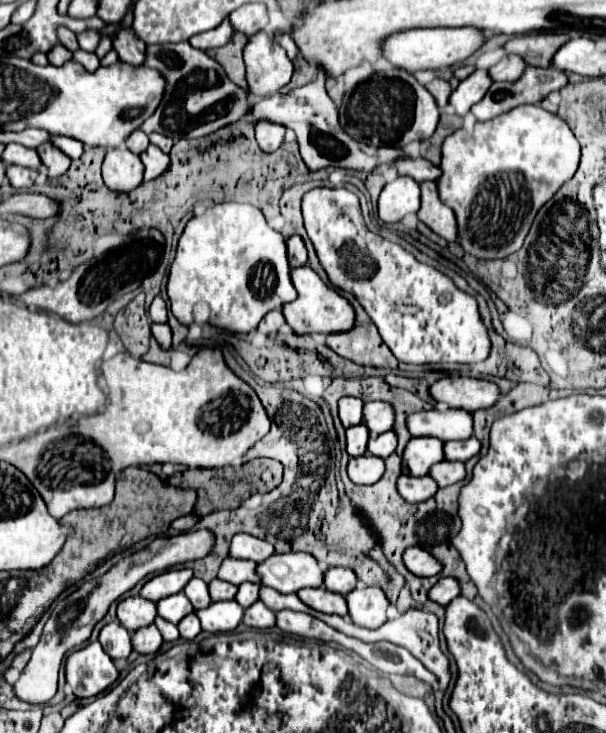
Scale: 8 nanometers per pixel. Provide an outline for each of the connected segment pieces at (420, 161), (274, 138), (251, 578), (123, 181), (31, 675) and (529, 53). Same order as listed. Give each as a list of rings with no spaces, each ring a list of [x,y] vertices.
[[[400,158],[396,162],[396,168],[402,176],[412,176],[416,182],[426,182],[426,180],[438,180],[440,178],[440,168],[430,164],[424,158]]]
[[[258,122],[256,140],[264,152],[274,152],[284,140],[284,126],[276,122]]]
[[[226,558],[220,564],[218,578],[228,580],[230,584],[236,584],[236,586],[240,586],[242,582],[260,582],[260,578],[256,574],[256,562],[236,560],[236,558]]]
[[[126,146],[110,148],[106,152],[104,164],[102,164],[102,176],[110,190],[118,192],[130,192],[142,182],[144,166],[140,162],[138,154],[132,154]]]
[[[208,530],[184,532],[184,534],[176,534],[176,536],[160,536],[160,538],[154,538],[146,548],[142,548],[134,554],[124,554],[120,558],[120,562],[116,566],[112,566],[104,576],[82,582],[82,586],[76,592],[68,594],[64,600],[60,600],[54,606],[54,610],[44,626],[44,634],[42,634],[40,642],[36,644],[36,648],[32,650],[30,662],[22,670],[18,682],[14,684],[16,696],[26,702],[46,704],[56,694],[58,672],[60,672],[62,660],[66,658],[66,654],[80,648],[90,638],[92,628],[96,626],[96,622],[100,622],[106,616],[110,604],[116,598],[120,598],[124,592],[132,590],[144,576],[162,572],[170,566],[176,566],[176,564],[182,564],[188,560],[204,558],[204,556],[208,556],[210,550],[212,550],[212,532],[208,532]]]
[[[530,32],[524,36],[514,36],[504,44],[506,54],[518,54],[528,66],[548,68],[552,54],[570,36],[566,32]]]

